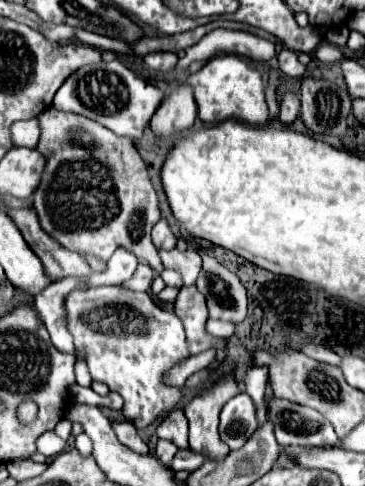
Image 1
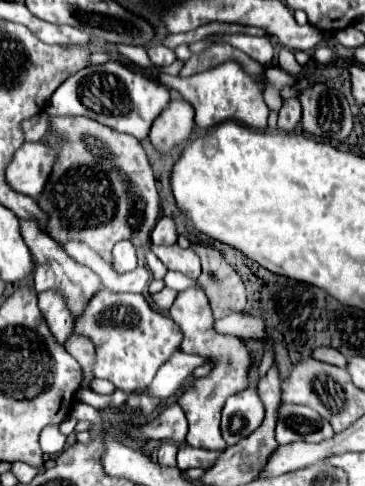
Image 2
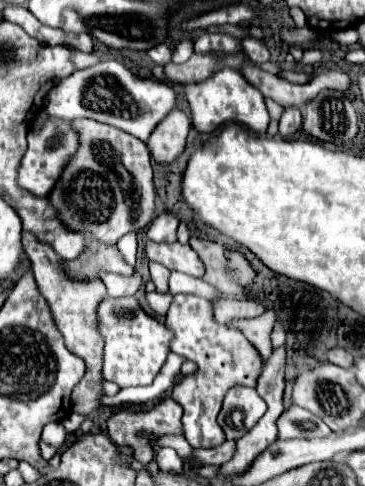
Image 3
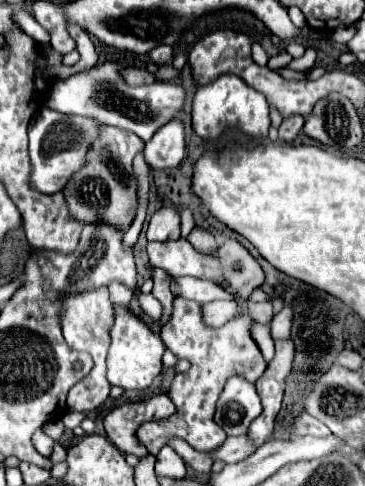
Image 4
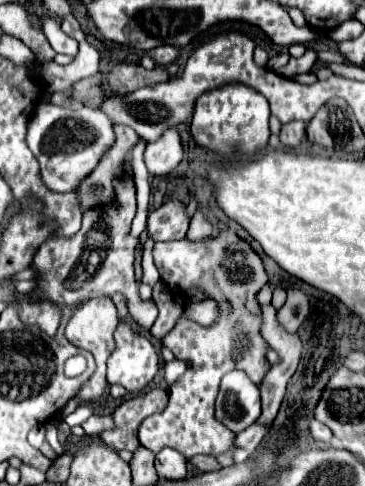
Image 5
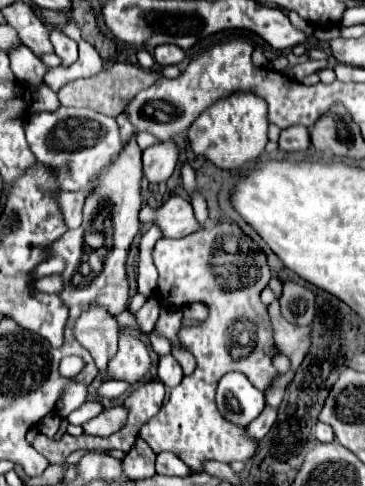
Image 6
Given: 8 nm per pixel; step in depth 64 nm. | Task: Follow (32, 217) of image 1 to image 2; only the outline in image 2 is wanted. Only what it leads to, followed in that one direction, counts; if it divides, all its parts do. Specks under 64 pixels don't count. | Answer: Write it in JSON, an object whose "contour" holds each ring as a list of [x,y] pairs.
{"contour":[[[20,220],[20,224],[22,224],[22,238],[32,254],[32,260],[34,260],[34,288],[36,288],[36,292],[54,290],[54,292],[62,294],[66,300],[66,306],[72,314],[72,320],[76,322],[84,314],[88,300],[92,300],[92,296],[102,288],[100,278],[88,266],[72,260],[60,248],[60,244],[56,244],[56,240],[52,240],[48,234],[42,234],[34,220]]]}

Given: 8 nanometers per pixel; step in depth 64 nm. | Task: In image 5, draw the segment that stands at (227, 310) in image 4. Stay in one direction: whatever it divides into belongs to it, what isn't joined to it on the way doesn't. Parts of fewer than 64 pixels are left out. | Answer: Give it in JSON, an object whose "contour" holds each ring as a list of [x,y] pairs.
{"contour":[[[212,300],[190,302],[190,304],[186,306],[186,316],[188,316],[190,320],[202,324],[202,326],[208,326],[208,324],[212,324],[212,322],[216,320],[216,316],[218,316],[218,310],[216,310],[214,304],[216,304],[216,302],[212,302]]]}

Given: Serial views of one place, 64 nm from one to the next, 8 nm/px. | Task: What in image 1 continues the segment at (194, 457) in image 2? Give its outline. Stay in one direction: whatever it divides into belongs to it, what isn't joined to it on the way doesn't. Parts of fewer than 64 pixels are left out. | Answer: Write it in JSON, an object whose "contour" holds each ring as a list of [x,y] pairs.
{"contour":[[[190,448],[188,450],[178,450],[176,452],[176,456],[174,456],[174,460],[172,460],[172,464],[170,464],[170,468],[172,470],[196,470],[196,468],[200,468],[200,464],[204,462],[206,458],[204,456],[200,456],[198,452],[192,452]]]}

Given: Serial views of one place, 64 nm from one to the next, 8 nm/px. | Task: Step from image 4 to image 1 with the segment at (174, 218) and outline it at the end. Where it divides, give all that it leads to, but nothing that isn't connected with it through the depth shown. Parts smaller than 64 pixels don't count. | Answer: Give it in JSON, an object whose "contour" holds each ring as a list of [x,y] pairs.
{"contour":[[[162,218],[156,226],[154,226],[154,230],[152,230],[152,242],[154,242],[154,246],[158,248],[158,250],[172,250],[174,246],[176,246],[176,236],[174,236],[174,232],[170,230],[170,224]]]}

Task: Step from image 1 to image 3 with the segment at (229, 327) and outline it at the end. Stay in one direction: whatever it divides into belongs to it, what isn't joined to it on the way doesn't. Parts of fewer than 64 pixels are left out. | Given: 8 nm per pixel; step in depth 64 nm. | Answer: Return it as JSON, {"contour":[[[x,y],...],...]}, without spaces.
{"contour":[[[268,310],[266,314],[262,314],[260,318],[252,318],[252,320],[234,320],[228,326],[240,328],[244,330],[244,334],[248,336],[248,340],[252,340],[252,344],[256,346],[256,350],[262,354],[264,360],[268,360],[272,356],[272,342],[270,342],[270,332],[272,326],[276,322],[276,312]]]}

